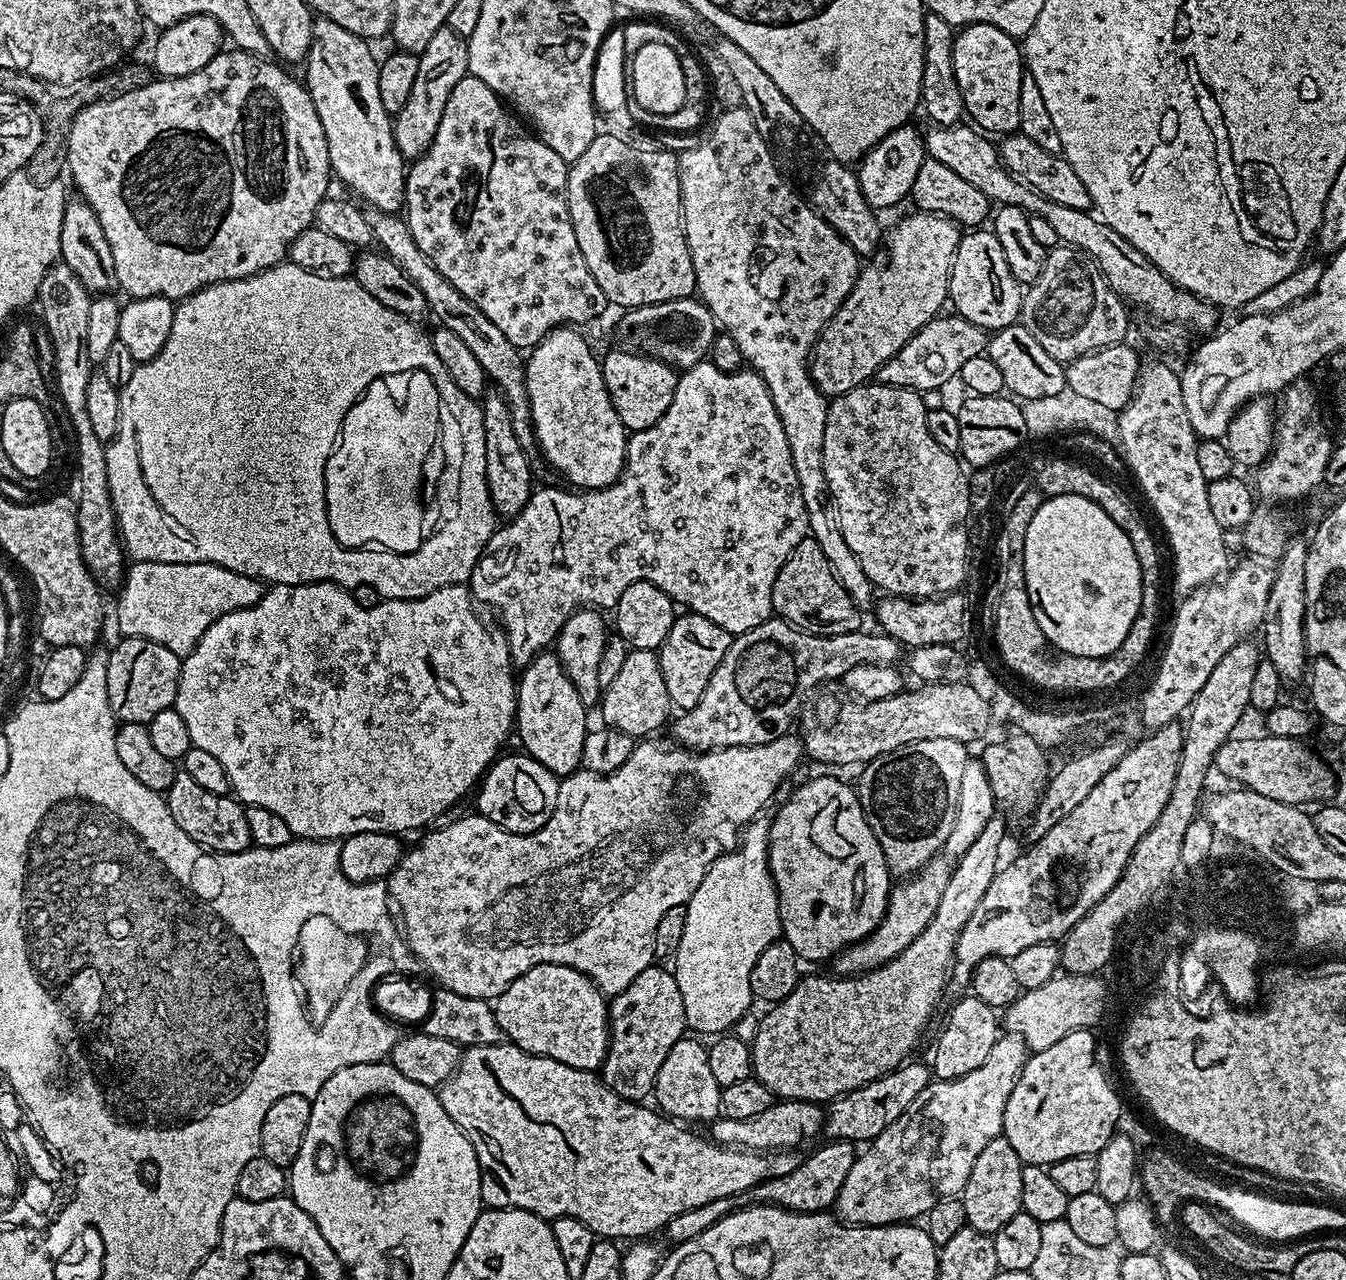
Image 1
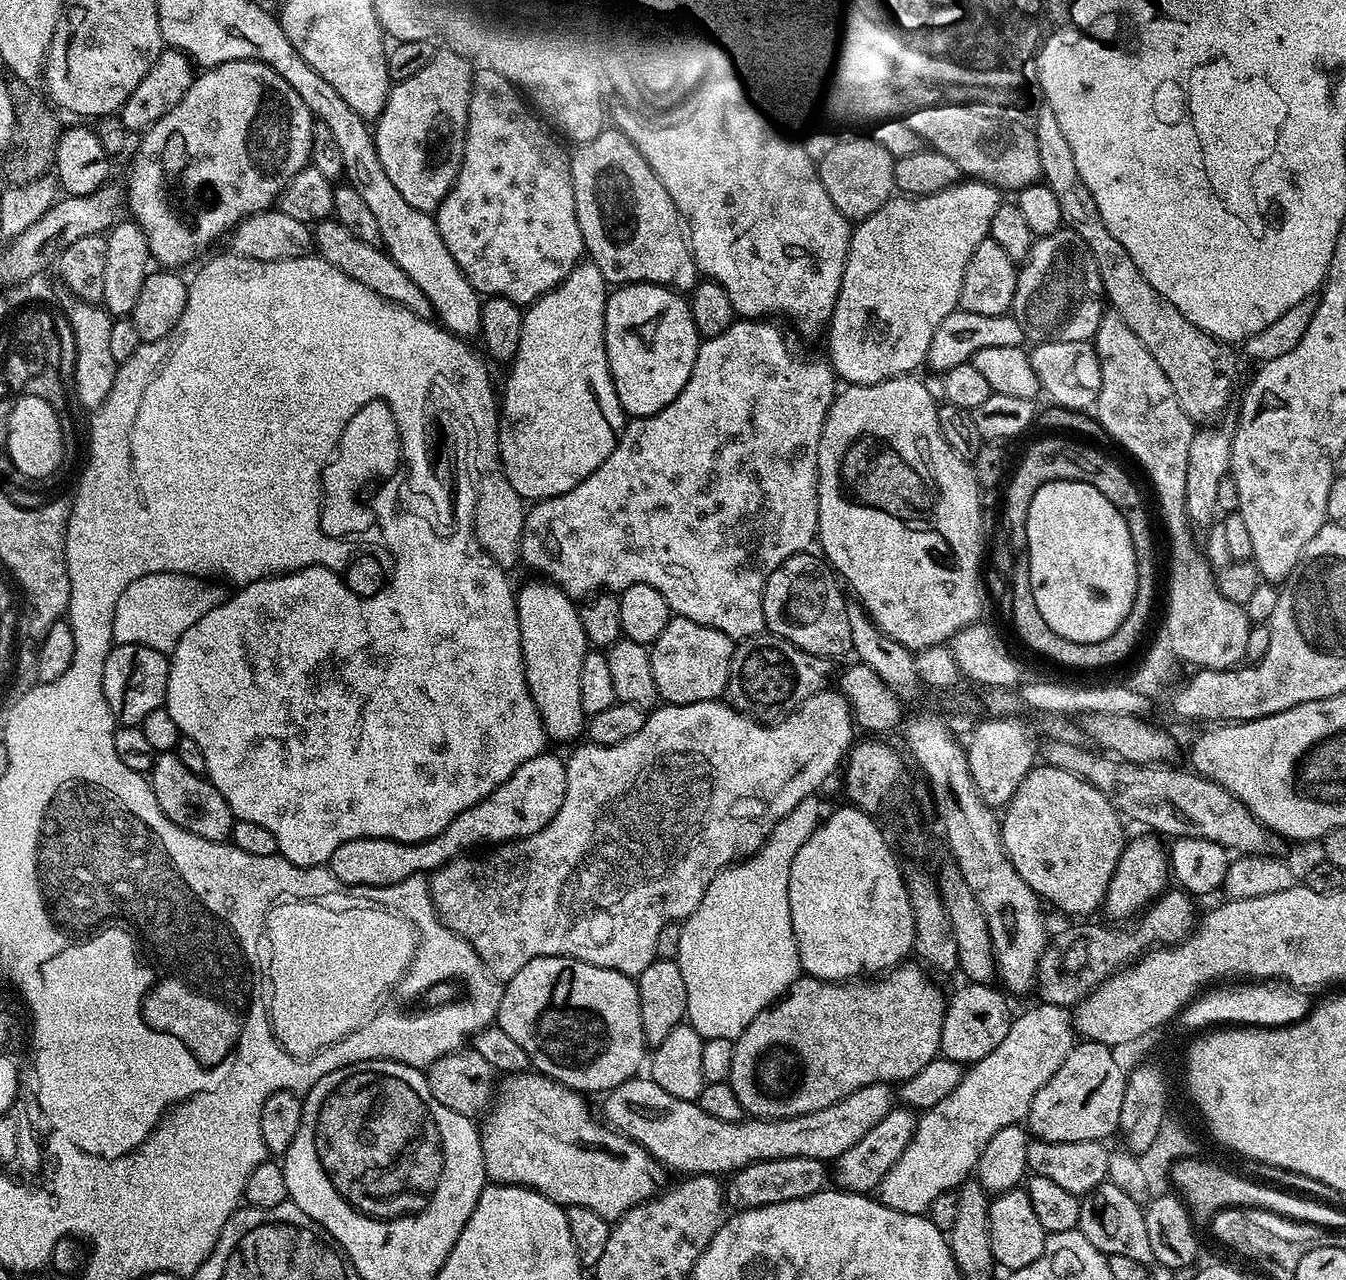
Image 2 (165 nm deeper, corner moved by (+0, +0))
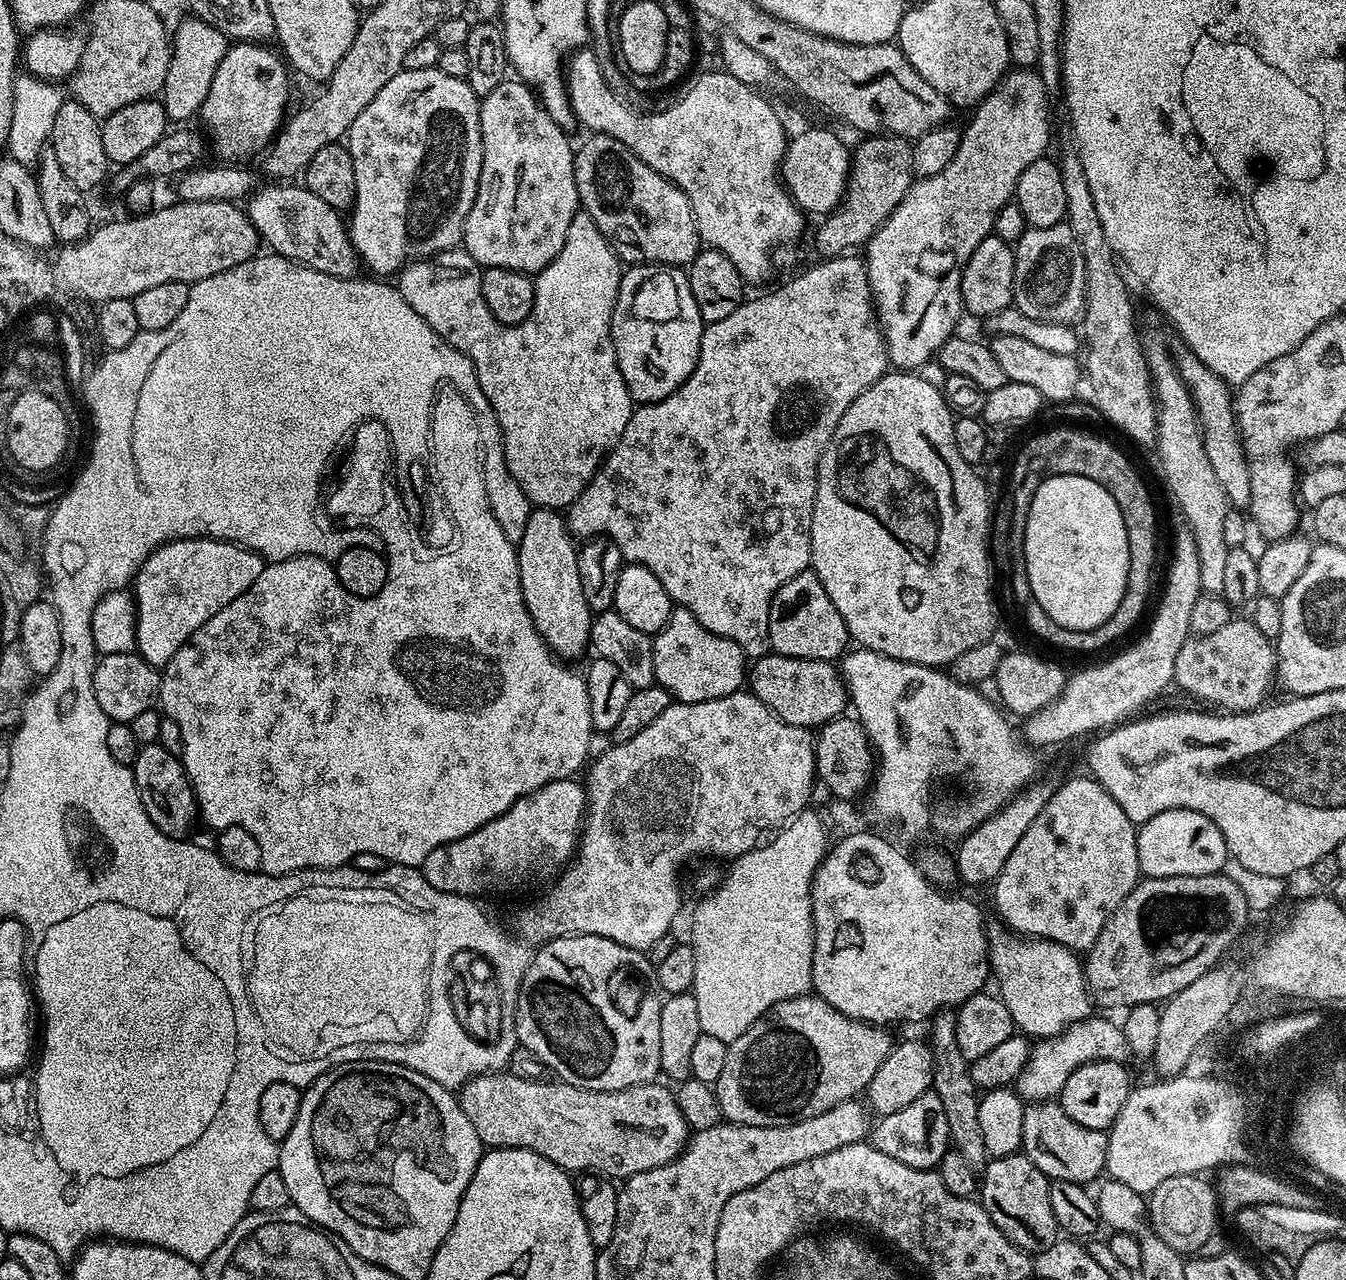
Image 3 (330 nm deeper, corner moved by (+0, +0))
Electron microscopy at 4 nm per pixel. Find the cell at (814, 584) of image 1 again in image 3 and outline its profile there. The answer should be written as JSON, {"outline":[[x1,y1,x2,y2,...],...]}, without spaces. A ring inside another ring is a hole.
{"outline":[[809,570,790,578,774,594,768,619,768,643,778,656,806,658,807,660,839,661,850,644,846,622,838,614,826,586]]}

